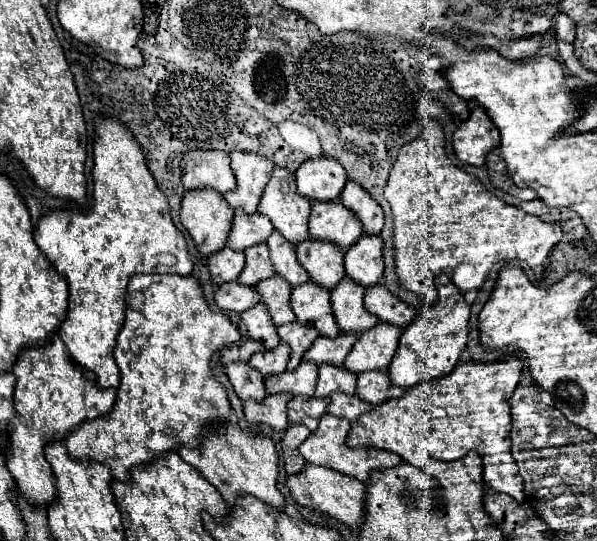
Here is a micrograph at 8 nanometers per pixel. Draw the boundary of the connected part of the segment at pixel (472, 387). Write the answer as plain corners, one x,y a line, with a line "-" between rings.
516,357
496,363
458,363
450,375
416,385
408,389
404,397
390,399
368,415
362,415
358,423
352,423
348,447
386,449
400,455
404,462
420,468
423,455
450,462
469,451
476,451
480,457
484,455
486,487
492,491
504,491
514,497
516,503
524,503
524,481
512,457
510,439
510,397
518,387
520,371
522,363

